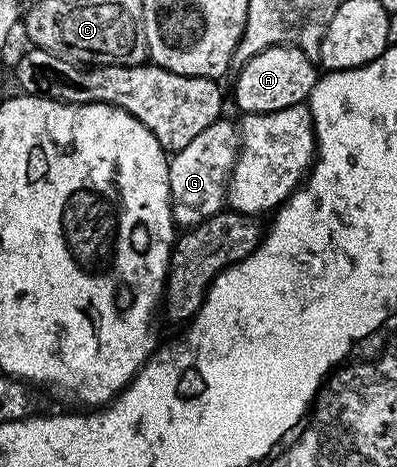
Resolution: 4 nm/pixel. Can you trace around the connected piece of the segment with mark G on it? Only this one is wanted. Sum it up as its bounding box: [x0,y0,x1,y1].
[169,117,239,229]

